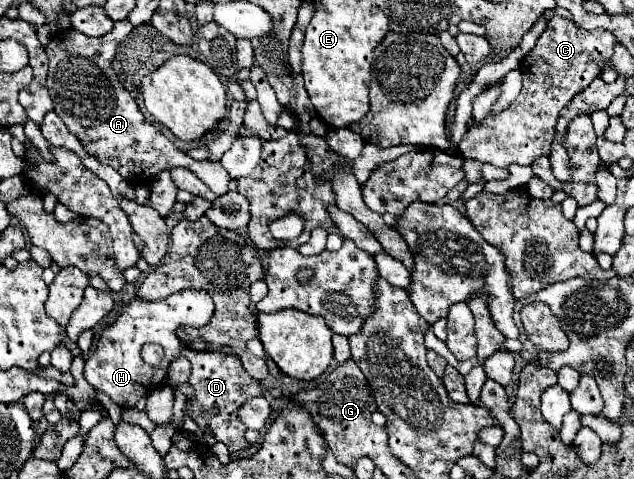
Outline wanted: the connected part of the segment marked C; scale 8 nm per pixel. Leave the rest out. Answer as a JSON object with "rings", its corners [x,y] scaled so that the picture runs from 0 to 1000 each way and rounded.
{"rings":[[[872,33],[844,100],[822,125],[825,184],[815,209],[809,209],[797,230],[774,230],[759,255],[746,255],[724,296],[724,322],[787,351],[803,351],[806,342],[838,347],[847,330],[866,326],[882,234],[907,205],[907,196],[926,184],[929,171],[948,154],[945,129],[964,121],[970,88],[970,75],[957,63],[926,67],[907,54],[904,42]]]}

